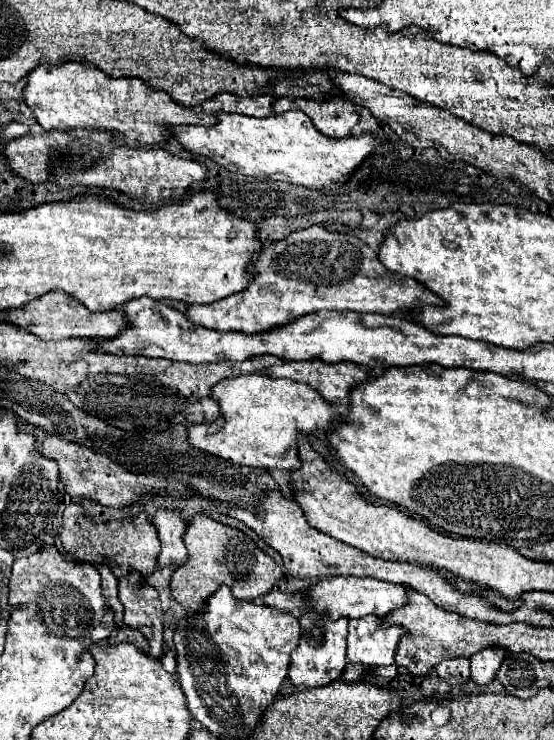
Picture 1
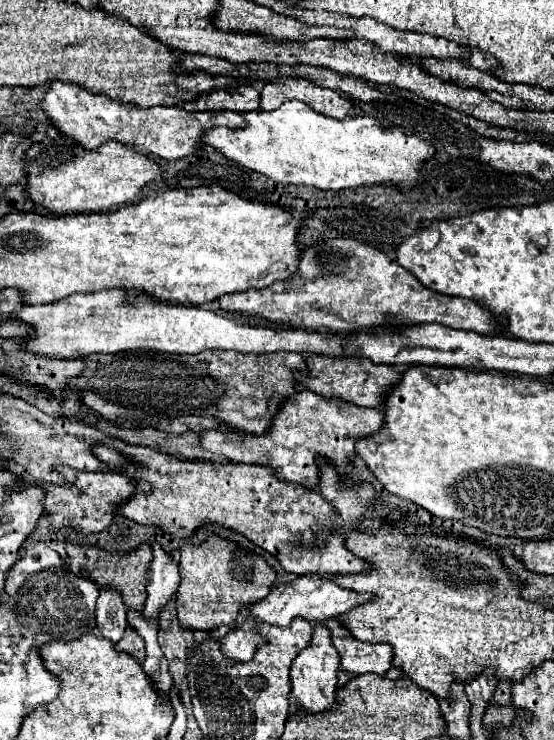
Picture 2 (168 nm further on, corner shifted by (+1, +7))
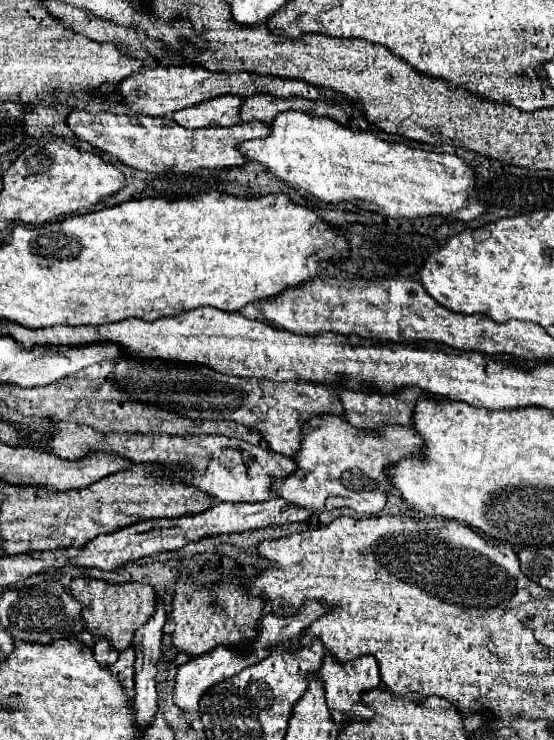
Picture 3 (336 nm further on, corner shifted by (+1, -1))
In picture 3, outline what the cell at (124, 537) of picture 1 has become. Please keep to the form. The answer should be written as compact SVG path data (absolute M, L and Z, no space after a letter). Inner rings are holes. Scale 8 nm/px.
M74 578L70 590L72 590L72 596L76 596L76 600L82 604L80 616L86 622L86 630L94 638L106 638L112 644L112 648L116 648L118 652L132 646L134 632L142 624L146 624L156 610L156 594L154 594L152 586L148 586L148 584L128 582L128 584L112 586L102 580Z

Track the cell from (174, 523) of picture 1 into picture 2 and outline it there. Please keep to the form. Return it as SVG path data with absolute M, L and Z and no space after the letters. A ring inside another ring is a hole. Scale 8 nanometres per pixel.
M156 540L152 542L152 554L154 558L148 568L148 582L146 582L148 598L142 608L142 614L146 618L158 618L160 608L172 594L176 594L180 582L178 562Z

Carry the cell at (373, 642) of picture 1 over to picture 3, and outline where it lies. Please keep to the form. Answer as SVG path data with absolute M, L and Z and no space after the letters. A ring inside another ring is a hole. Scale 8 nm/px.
M326 654L322 668L320 668L320 680L324 680L324 690L326 690L326 704L330 710L338 710L344 714L346 720L372 720L376 712L372 708L366 708L362 702L362 692L368 692L380 684L380 672L378 672L378 662L374 656L360 656L352 662L340 664L334 660L330 654Z

